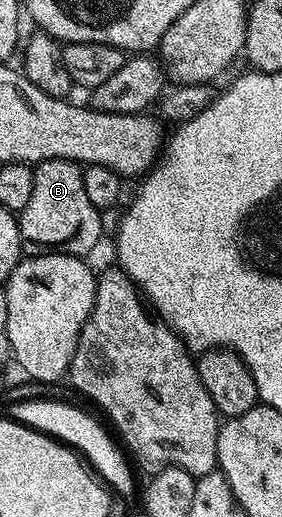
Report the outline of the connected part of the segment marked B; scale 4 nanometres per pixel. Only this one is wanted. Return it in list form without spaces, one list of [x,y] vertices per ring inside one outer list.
[[[54,158],[38,163],[34,167],[33,196],[29,204],[18,211],[19,235],[23,241],[22,253],[27,256],[37,254],[73,254],[87,256],[99,242],[103,234],[101,212],[89,204],[85,193],[82,169],[76,163]]]

